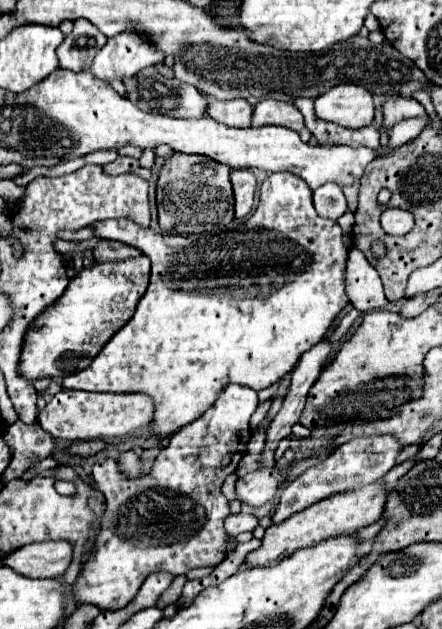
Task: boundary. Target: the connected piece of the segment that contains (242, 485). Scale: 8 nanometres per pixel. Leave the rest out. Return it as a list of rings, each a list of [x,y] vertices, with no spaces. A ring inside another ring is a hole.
[[[267,469],[267,473],[249,473],[245,477],[239,477],[235,483],[235,495],[237,501],[251,505],[251,507],[259,507],[263,503],[267,503],[269,499],[273,499],[279,483],[285,479],[289,471],[285,471],[283,475],[277,469]]]

